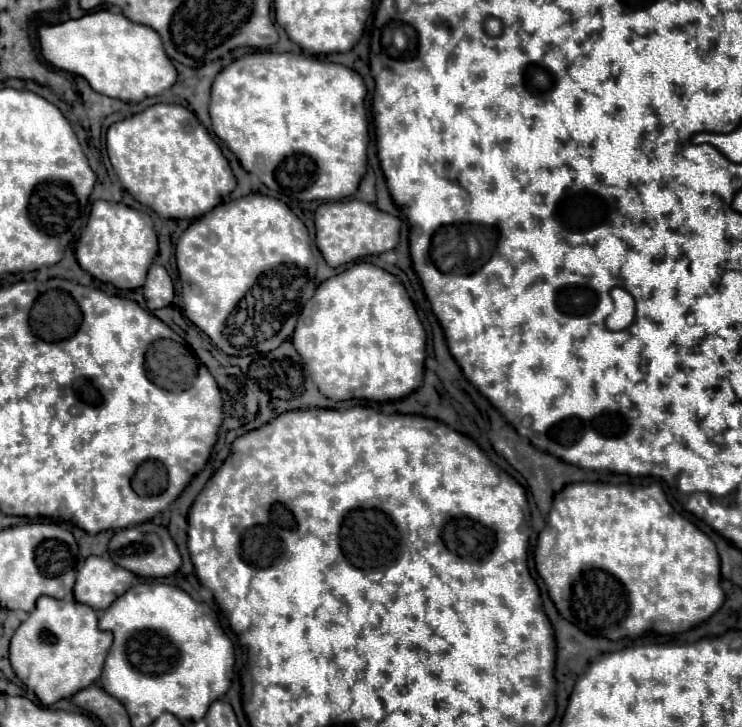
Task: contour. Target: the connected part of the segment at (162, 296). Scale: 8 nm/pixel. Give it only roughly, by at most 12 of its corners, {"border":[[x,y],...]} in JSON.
{"border":[[152,264],[144,284],[148,310],[172,304],[174,284]]}

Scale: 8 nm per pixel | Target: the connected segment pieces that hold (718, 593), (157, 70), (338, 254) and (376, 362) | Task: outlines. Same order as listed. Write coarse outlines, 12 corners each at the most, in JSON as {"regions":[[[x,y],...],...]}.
{"regions":[[[568,484],[534,560],[586,634],[686,632],[714,542],[648,486]],[[100,10],[38,30],[42,56],[142,102],[178,72],[156,30]],[[362,200],[324,202],[316,246],[338,268],[394,250],[400,220]],[[368,262],[324,280],[292,344],[336,402],[422,384],[424,326]]]}

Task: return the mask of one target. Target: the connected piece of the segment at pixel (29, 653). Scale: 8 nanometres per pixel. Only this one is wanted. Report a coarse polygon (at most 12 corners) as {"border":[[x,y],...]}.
{"border":[[42,596],[10,642],[44,706],[94,684],[112,632],[76,600]]}

